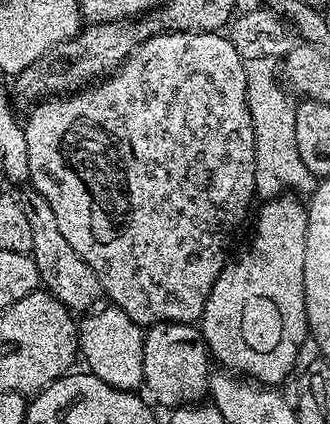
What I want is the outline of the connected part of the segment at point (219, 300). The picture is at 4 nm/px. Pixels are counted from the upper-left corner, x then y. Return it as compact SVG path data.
M284 193L262 204L264 207L255 219L255 236L251 244L247 251L240 253L236 263L231 261L224 266L205 301L201 320L201 338L210 358L223 366L220 368L238 373L259 385L275 385L271 383L281 382L294 369L299 346L307 331L303 309L303 238L307 228L307 209L294 198L298 199L294 194Z

